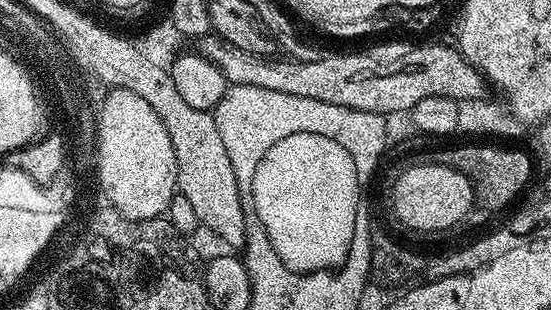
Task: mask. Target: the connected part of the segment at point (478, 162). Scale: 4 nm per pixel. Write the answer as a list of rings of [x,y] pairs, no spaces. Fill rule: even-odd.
[[[452,145],[449,149],[432,149],[427,160],[433,165],[445,165],[462,175],[472,184],[472,195],[477,206],[484,209],[504,209],[524,188],[532,177],[532,161],[520,149],[503,149],[500,145]]]

